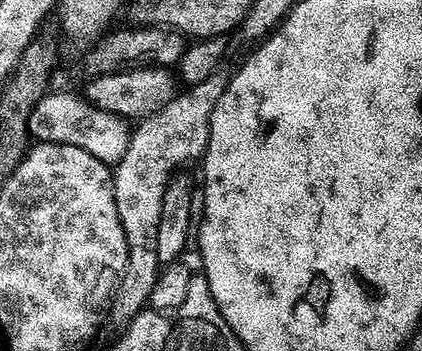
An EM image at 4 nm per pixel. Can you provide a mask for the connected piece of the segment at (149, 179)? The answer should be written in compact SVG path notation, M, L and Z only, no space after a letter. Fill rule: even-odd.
M215 75L183 88L183 93L182 90L175 92L168 107L162 107L150 117L141 118L133 126L128 151L124 151L118 164L113 166L116 211L128 243L126 271L114 297L114 308L123 319L133 317L149 304L160 268L156 255L156 231L160 228L166 184L176 171L186 167L189 161L197 162L205 154L212 111L220 95L224 95L226 83L225 76Z

